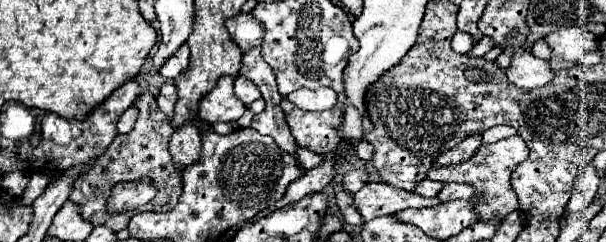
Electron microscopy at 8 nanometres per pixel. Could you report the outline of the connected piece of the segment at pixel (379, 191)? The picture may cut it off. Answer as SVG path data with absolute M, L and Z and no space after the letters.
M368 182L360 192L354 194L354 202L362 214L362 218L368 222L378 216L390 216L406 208L426 208L436 206L442 200L440 198L424 198L414 192L392 188L384 182Z

